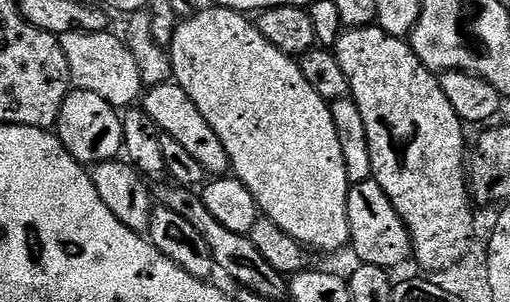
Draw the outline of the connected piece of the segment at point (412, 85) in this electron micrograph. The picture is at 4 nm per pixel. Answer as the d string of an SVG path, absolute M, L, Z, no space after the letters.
M376 25L351 27L341 32L332 50L344 69L344 77L348 77L356 109L360 109L360 117L364 117L368 153L372 153L372 178L384 193L388 193L388 201L392 201L396 213L400 213L404 225L410 230L413 258L418 258L419 265L427 267L430 273L450 267L470 246L470 234L474 231L462 118L456 109L452 109L452 101L444 97L439 76L419 61L406 39L392 37Z

